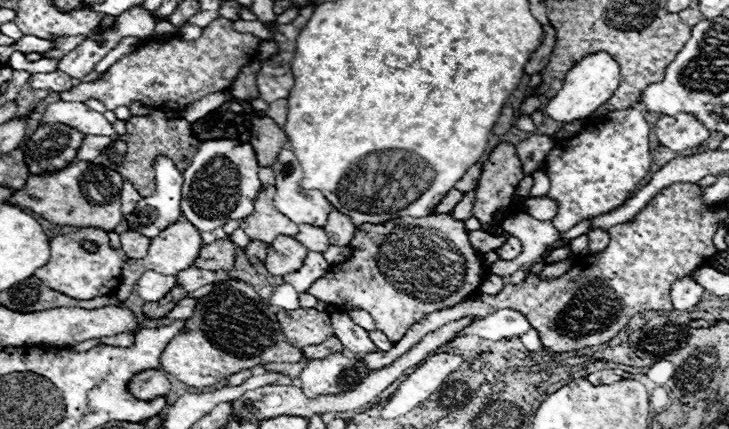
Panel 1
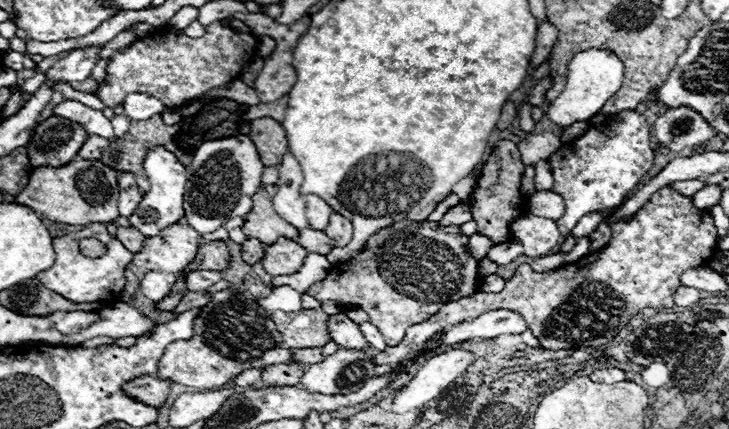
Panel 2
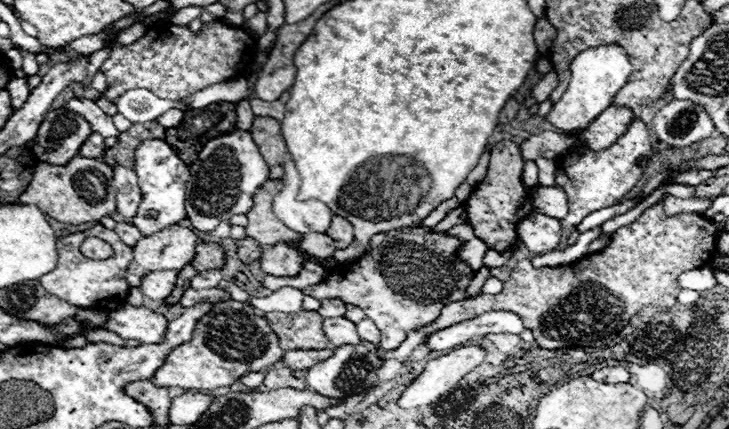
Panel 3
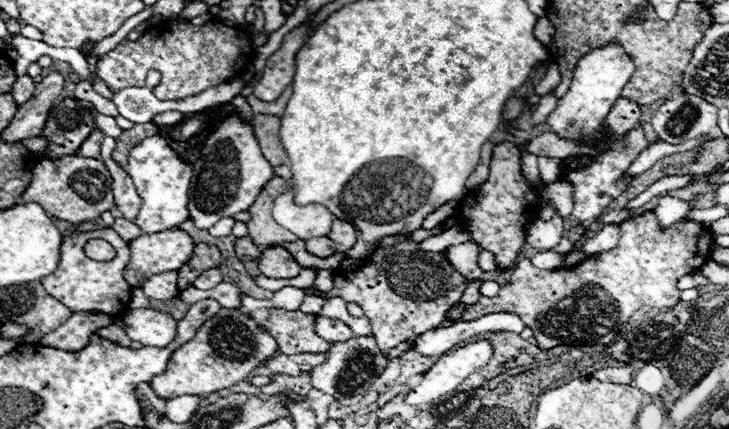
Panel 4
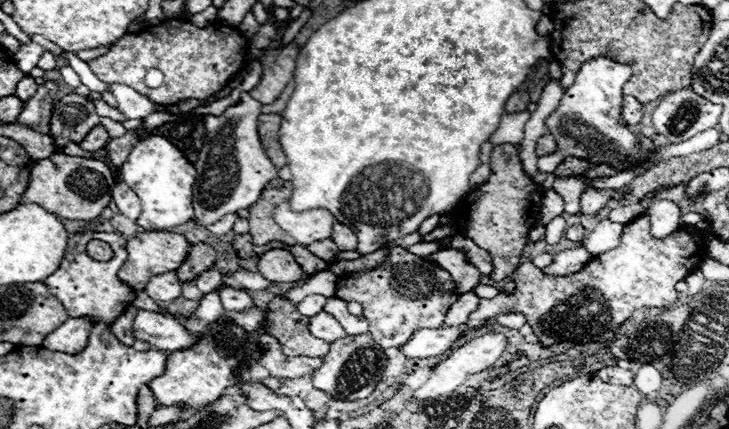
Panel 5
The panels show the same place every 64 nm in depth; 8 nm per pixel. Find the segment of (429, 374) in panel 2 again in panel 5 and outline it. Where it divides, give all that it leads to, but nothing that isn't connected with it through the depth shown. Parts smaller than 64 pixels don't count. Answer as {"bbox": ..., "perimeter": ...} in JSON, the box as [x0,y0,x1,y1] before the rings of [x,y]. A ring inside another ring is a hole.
{"bbox":[414,332,508,400],"perimeter":[[[488,332],[488,334],[480,336],[480,338],[474,338],[474,340],[468,342],[466,346],[454,350],[444,362],[440,362],[440,364],[434,368],[430,380],[428,380],[422,388],[418,388],[418,390],[414,392],[414,396],[420,398],[420,400],[438,398],[438,396],[450,396],[458,386],[464,384],[464,380],[466,380],[468,376],[492,368],[492,366],[496,364],[496,360],[502,356],[502,352],[506,350],[506,344],[508,344],[508,338],[506,338],[504,334],[500,334],[500,332]]]}

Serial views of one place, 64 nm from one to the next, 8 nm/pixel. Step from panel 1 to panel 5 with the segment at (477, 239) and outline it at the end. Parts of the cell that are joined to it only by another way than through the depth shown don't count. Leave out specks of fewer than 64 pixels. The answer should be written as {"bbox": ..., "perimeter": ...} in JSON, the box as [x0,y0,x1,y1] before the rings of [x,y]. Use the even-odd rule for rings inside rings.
{"bbox":[426,250,480,296],"perimeter":[[[440,250],[436,254],[430,254],[426,260],[436,262],[440,268],[444,268],[446,272],[450,272],[452,280],[456,282],[454,294],[462,296],[464,292],[470,292],[472,288],[478,286],[480,280],[480,272],[466,260],[466,256],[458,250]]]}

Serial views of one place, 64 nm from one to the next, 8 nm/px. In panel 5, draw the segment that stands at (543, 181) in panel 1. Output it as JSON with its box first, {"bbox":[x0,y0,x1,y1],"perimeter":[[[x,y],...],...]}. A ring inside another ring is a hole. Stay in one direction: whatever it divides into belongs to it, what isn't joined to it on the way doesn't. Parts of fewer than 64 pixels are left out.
{"bbox":[538,56,652,172],"perimeter":[[[602,56],[588,60],[580,68],[574,84],[564,92],[560,106],[546,118],[548,134],[554,136],[558,150],[554,154],[538,158],[540,172],[554,172],[556,166],[568,156],[588,160],[590,168],[608,162],[622,172],[638,166],[650,156],[652,148],[642,148],[638,134],[630,132],[630,128],[622,120],[622,88],[630,76],[632,70],[628,64],[618,64]]]}

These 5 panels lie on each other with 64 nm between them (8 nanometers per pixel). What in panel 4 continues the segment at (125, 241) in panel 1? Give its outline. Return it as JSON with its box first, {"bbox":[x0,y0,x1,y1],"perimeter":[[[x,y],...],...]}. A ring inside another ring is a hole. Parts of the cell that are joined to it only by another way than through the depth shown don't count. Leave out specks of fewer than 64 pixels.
{"bbox":[112,218,142,242],"perimeter":[[[116,218],[114,224],[112,224],[112,230],[116,230],[126,242],[130,242],[130,240],[134,240],[136,236],[142,234],[140,228],[136,228],[136,224],[134,224],[134,222],[128,222],[126,218]]]}

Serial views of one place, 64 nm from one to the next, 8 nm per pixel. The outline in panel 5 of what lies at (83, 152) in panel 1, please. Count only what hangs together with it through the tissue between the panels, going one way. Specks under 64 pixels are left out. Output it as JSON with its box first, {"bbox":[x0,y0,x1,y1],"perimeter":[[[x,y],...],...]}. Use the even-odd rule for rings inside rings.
{"bbox":[80,124,110,152],"perimeter":[[[98,124],[98,126],[92,128],[92,132],[88,132],[88,136],[80,142],[80,148],[84,148],[86,152],[96,152],[96,150],[104,148],[104,144],[106,144],[108,138],[110,138],[110,136],[108,136],[106,128]]]}

